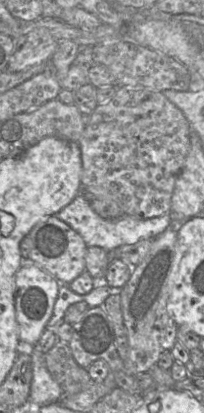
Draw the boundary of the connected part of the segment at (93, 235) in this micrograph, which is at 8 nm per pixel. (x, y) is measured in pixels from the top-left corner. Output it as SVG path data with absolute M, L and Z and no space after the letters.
M82 194L77 195L56 216L76 231L88 248L96 246L108 252L119 246L134 244L143 239L154 239L163 233L172 222L168 213L150 219L140 219L130 215L124 215L114 220L103 219L91 208L89 202Z

